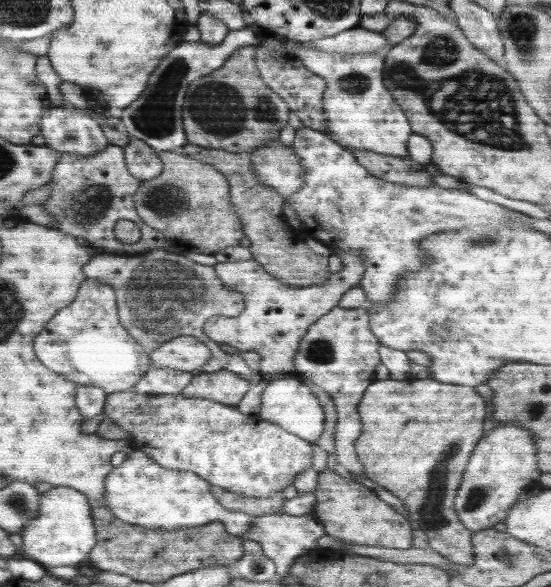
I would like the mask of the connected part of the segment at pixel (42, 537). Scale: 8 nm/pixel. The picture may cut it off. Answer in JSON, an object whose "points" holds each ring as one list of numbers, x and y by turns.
{"points":[[52,486,49,491,39,496,38,516,28,522,21,532,24,544,18,551,18,556,37,561,46,568,77,566,82,561,87,561,91,550,98,544,94,510,88,503,88,496,68,486]]}

